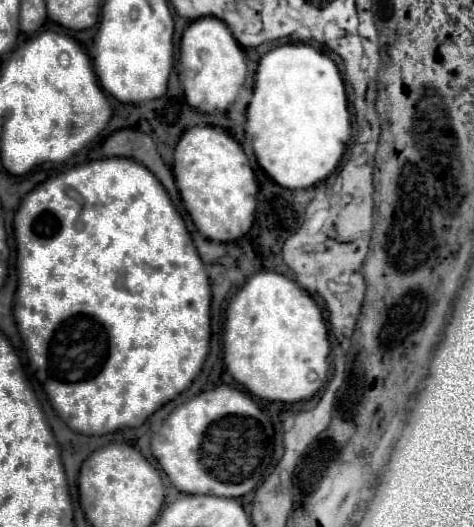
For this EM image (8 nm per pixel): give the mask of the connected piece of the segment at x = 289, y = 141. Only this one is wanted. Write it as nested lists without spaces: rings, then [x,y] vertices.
[[[287,43],[265,53],[257,65],[247,133],[259,165],[287,189],[305,189],[327,179],[349,141],[349,111],[335,63],[305,43]]]

